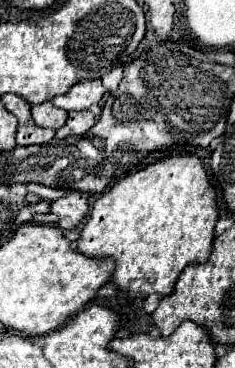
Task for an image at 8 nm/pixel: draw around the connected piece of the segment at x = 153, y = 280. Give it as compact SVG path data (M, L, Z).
M169 156L161 162L147 166L123 180L119 180L111 190L101 194L89 214L89 220L77 240L77 250L83 256L93 258L113 258L115 272L111 274L111 282L117 290L125 292L127 300L147 298L149 294L169 296L175 290L175 282L185 266L203 264L211 252L213 244L213 228L219 218L217 194L209 184L207 170L197 156Z

